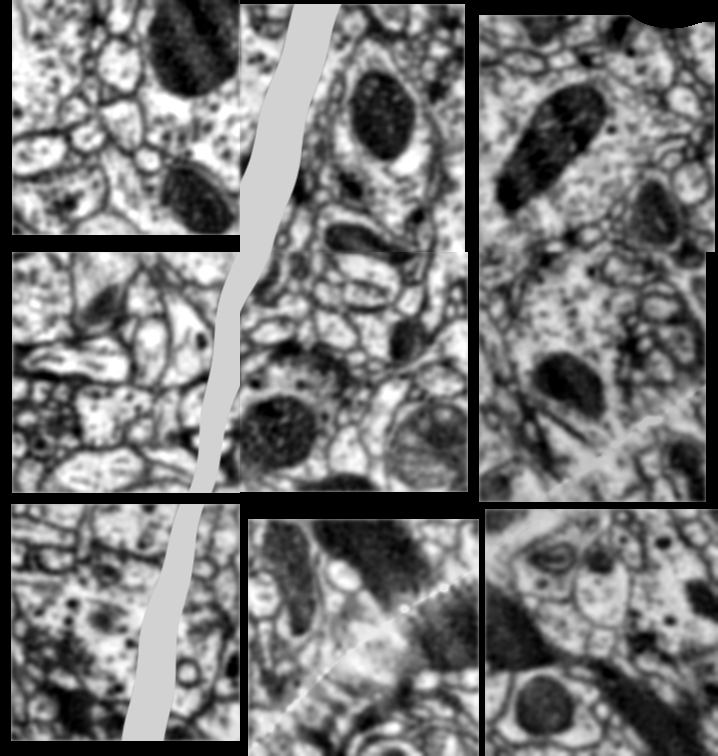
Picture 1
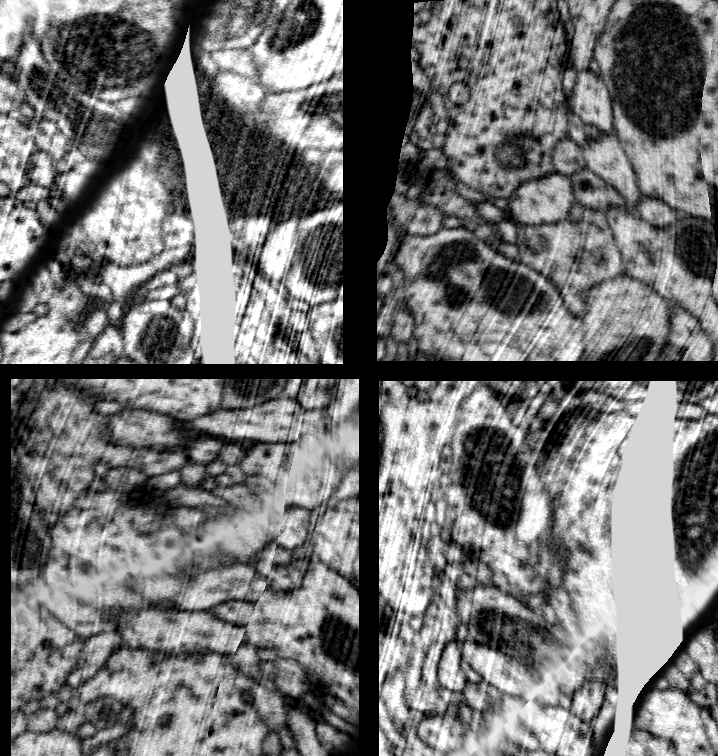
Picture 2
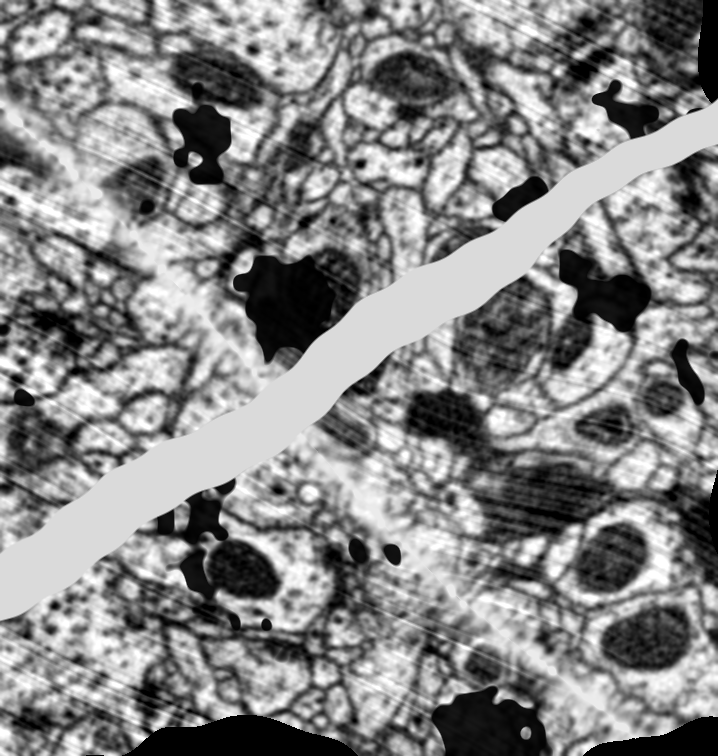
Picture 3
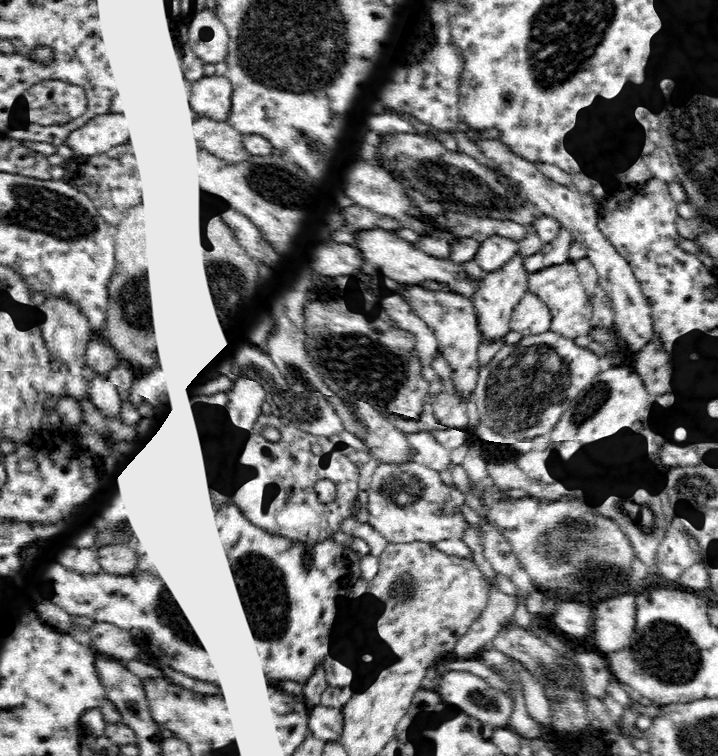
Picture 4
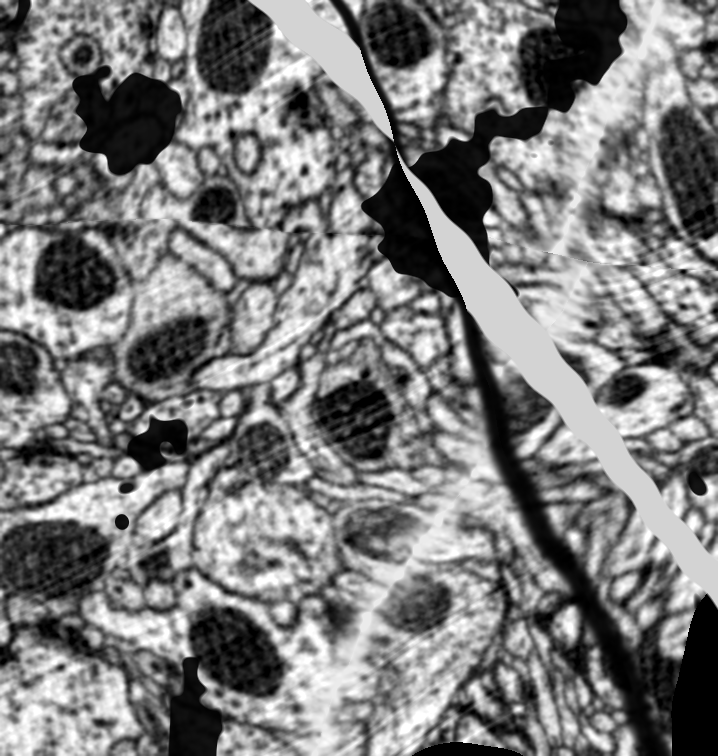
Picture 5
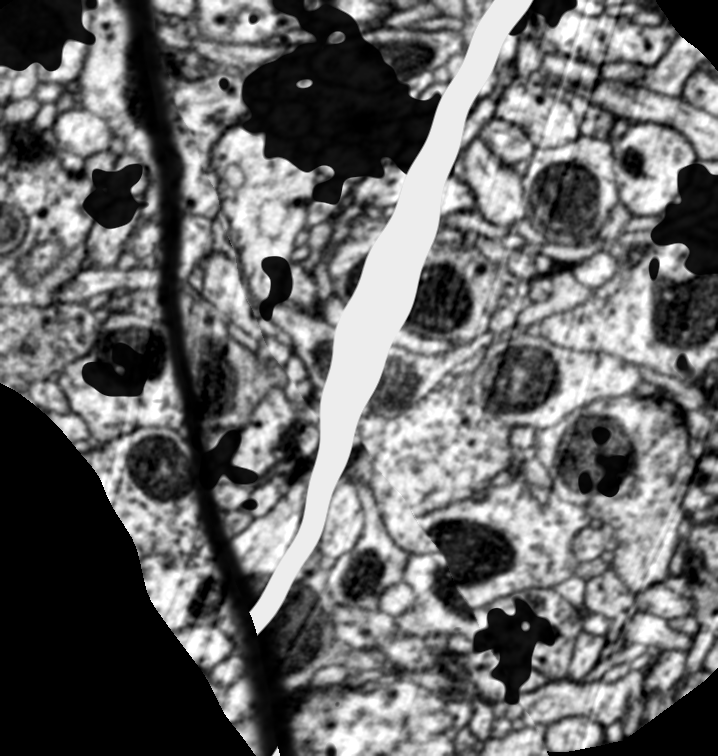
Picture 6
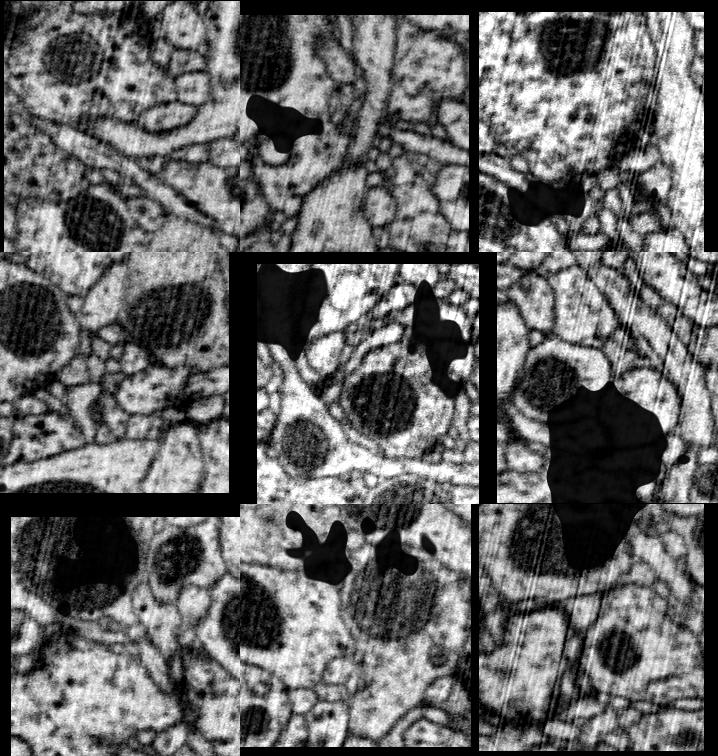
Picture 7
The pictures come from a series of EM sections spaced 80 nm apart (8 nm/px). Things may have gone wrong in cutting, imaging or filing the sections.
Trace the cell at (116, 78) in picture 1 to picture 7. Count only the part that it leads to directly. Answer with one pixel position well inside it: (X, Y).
(181, 22)

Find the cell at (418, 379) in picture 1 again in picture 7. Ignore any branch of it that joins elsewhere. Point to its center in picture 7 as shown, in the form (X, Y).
(533, 296)

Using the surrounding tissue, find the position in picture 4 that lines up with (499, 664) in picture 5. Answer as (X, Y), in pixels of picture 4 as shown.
(484, 652)

